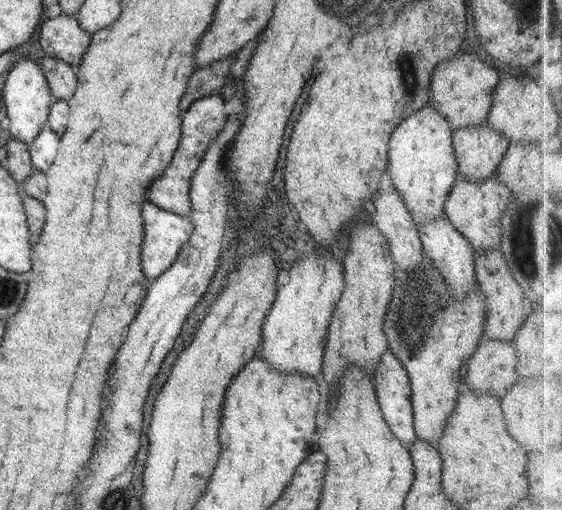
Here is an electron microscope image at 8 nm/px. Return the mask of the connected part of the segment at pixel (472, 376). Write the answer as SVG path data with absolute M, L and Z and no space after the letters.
M482 338L476 351L465 361L467 373L463 389L502 398L519 379L516 363L513 340Z

